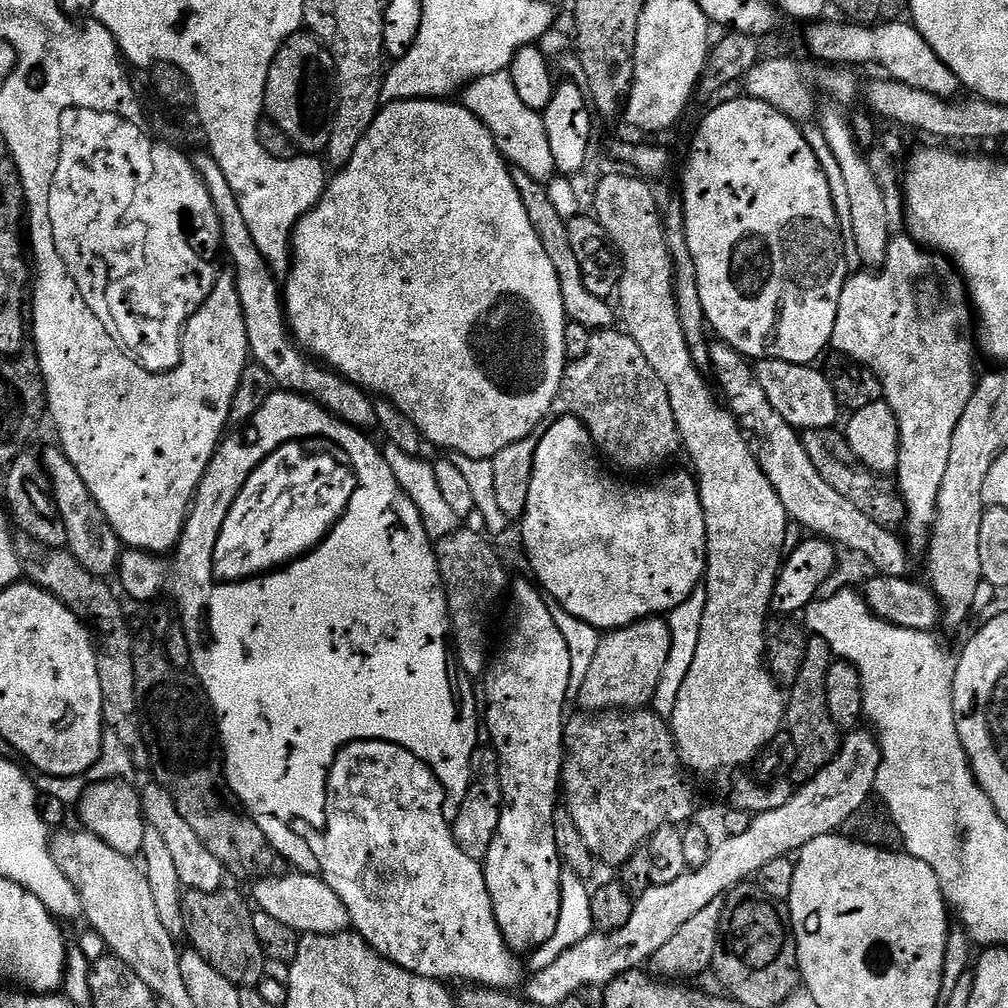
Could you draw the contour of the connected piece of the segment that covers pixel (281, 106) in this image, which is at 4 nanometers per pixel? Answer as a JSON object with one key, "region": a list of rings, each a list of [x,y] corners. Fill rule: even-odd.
{"region":[[[297,34],[285,40],[266,78],[264,107],[267,119],[278,122],[278,126],[294,138],[301,153],[320,154],[330,142],[337,103],[336,67],[327,47],[311,34]]]}

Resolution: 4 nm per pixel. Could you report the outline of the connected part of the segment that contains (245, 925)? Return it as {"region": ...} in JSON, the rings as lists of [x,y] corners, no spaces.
{"region":[[[221,890],[218,892],[183,893],[180,909],[184,915],[184,936],[189,940],[191,951],[202,954],[222,978],[229,980],[241,990],[252,990],[265,979],[266,957],[254,934],[252,921],[253,909],[236,892]]]}

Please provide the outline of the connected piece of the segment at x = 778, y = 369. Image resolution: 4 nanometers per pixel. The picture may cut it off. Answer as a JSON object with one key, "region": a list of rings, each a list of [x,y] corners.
{"region":[[[758,360],[755,361],[754,371],[758,386],[762,386],[762,390],[766,390],[766,398],[770,398],[770,406],[774,406],[774,410],[778,410],[778,414],[782,414],[792,428],[818,430],[839,425],[842,415],[840,403],[819,367],[785,360]]]}

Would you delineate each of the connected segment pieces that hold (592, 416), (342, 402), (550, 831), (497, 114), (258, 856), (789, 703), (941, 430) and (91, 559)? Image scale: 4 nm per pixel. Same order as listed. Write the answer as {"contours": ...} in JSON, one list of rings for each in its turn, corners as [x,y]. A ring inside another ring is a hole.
{"contours":[[[[623,330],[593,331],[590,350],[565,367],[558,400],[561,405],[564,403],[563,411],[567,415],[577,416],[586,425],[597,449],[620,468],[629,468],[632,472],[652,468],[681,451],[680,427],[674,422],[674,410],[670,410],[670,394],[666,394],[666,386],[662,386],[662,378],[654,374],[654,366],[646,362],[642,346]]],[[[201,150],[197,156],[193,155],[191,161],[198,175],[204,179],[221,218],[222,248],[226,254],[228,251],[228,256],[232,259],[231,271],[236,274],[238,298],[242,302],[244,311],[246,338],[251,359],[269,372],[273,385],[279,391],[293,392],[304,396],[307,400],[315,400],[326,411],[352,428],[375,429],[378,425],[376,400],[345,376],[333,372],[323,363],[310,358],[309,353],[296,343],[288,327],[288,313],[284,306],[281,281],[273,276],[272,271],[266,266],[266,258],[262,258],[262,253],[258,251],[250,229],[246,226],[246,218],[242,218],[238,198],[234,190],[230,190],[230,182],[226,182],[226,174],[222,174],[222,166],[218,166],[212,153],[207,150]]],[[[531,579],[528,580],[520,580],[511,585],[510,588],[510,596],[512,592],[512,625],[508,628],[508,637],[504,640],[504,645],[500,648],[500,653],[495,653],[494,659],[491,661],[490,667],[486,673],[486,681],[488,680],[488,720],[486,716],[486,736],[488,732],[488,736],[492,739],[492,744],[496,747],[496,752],[500,755],[500,772],[498,771],[498,779],[500,781],[500,788],[504,791],[504,806],[500,809],[500,821],[498,822],[498,830],[496,831],[496,837],[494,838],[494,842],[490,842],[490,850],[486,854],[486,858],[482,861],[482,867],[484,870],[484,877],[486,878],[486,886],[488,887],[488,893],[490,894],[490,902],[494,906],[494,918],[498,922],[498,926],[500,927],[500,932],[504,936],[504,940],[507,942],[509,948],[512,949],[513,952],[517,954],[528,954],[537,948],[541,948],[543,944],[548,941],[550,938],[550,934],[554,934],[554,930],[558,926],[558,914],[560,913],[560,873],[562,871],[562,865],[560,862],[560,855],[558,854],[558,850],[554,846],[554,826],[552,825],[552,819],[556,816],[557,805],[555,803],[552,804],[552,795],[559,793],[562,788],[562,773],[564,771],[564,725],[566,723],[566,715],[564,716],[564,703],[569,703],[568,697],[568,687],[570,686],[570,646],[566,646],[566,638],[562,638],[562,630],[558,630],[558,622],[554,622],[554,614],[550,614],[550,610],[548,609],[548,600],[546,599],[545,593],[541,591],[539,587]]],[[[511,71],[496,72],[492,76],[480,76],[473,80],[463,89],[462,103],[490,130],[509,165],[526,170],[530,178],[541,182],[547,182],[557,175],[543,115],[518,98],[518,89],[512,81]]],[[[133,643],[134,674],[136,675],[136,699],[140,701],[140,733],[148,743],[148,755],[155,783],[168,791],[174,798],[174,806],[178,806],[178,814],[190,822],[190,830],[198,834],[202,846],[222,862],[225,873],[232,876],[252,876],[251,878],[271,878],[283,876],[289,871],[288,861],[283,860],[270,846],[266,834],[258,830],[252,817],[247,815],[234,799],[232,788],[224,777],[220,767],[222,764],[222,748],[218,743],[218,724],[204,689],[200,687],[195,675],[187,671],[175,669],[167,660],[167,654],[159,647],[151,648],[148,644]]],[[[809,635],[806,662],[802,662],[798,682],[790,685],[790,691],[786,696],[786,730],[792,735],[796,747],[796,762],[792,765],[790,779],[797,786],[808,784],[840,752],[842,729],[834,722],[834,718],[830,718],[830,706],[826,706],[826,674],[830,670],[833,659],[832,647],[826,642],[826,638]]],[[[893,235],[884,263],[879,270],[861,270],[849,275],[848,279],[844,281],[842,298],[838,298],[838,318],[834,318],[834,334],[832,335],[831,347],[839,355],[854,358],[858,362],[862,362],[870,370],[874,370],[874,374],[878,374],[878,378],[882,382],[883,399],[887,400],[890,407],[894,410],[894,414],[898,418],[898,426],[900,427],[900,453],[898,454],[898,466],[894,476],[898,481],[899,494],[904,499],[906,529],[908,528],[906,543],[913,553],[920,552],[920,554],[924,554],[928,550],[932,523],[936,521],[938,490],[942,490],[942,477],[946,475],[946,466],[950,462],[950,445],[954,438],[954,430],[958,430],[958,422],[966,410],[966,402],[970,402],[970,398],[974,394],[978,383],[977,373],[972,373],[972,344],[968,341],[967,336],[968,327],[971,324],[973,327],[974,324],[974,309],[970,303],[964,278],[959,271],[954,270],[952,261],[947,256],[927,246],[921,246],[911,235],[903,235]]],[[[53,446],[42,455],[44,469],[48,471],[48,478],[52,481],[52,495],[56,498],[56,505],[62,514],[62,522],[66,522],[66,534],[68,535],[68,551],[90,570],[90,574],[101,578],[108,578],[119,569],[120,553],[122,545],[116,532],[108,525],[108,519],[98,506],[98,502],[92,500],[90,490],[86,490],[86,482],[82,482],[82,474],[74,470],[70,458],[64,453],[63,448]]]]}

